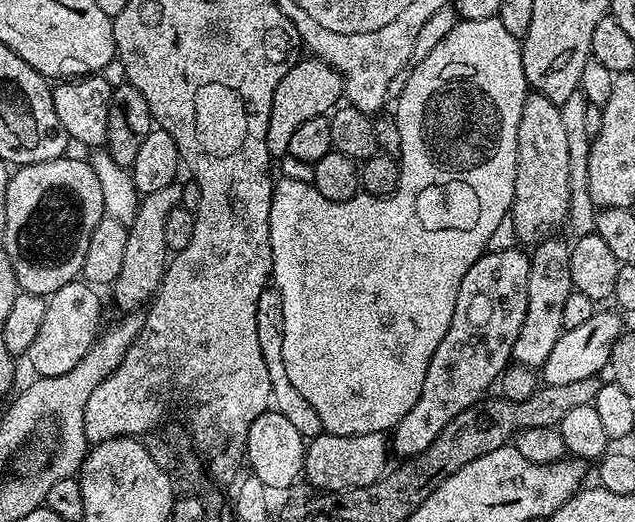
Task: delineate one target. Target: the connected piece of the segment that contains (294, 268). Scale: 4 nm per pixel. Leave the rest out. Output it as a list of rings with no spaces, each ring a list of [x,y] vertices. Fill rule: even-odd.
[[[496,16],[474,21],[458,20],[447,39],[443,39],[443,43],[439,43],[439,47],[435,47],[435,51],[431,51],[427,59],[416,62],[408,70],[405,85],[396,94],[397,133],[401,136],[401,174],[397,188],[401,190],[401,197],[405,197],[405,193],[421,193],[421,197],[417,197],[417,213],[421,213],[421,221],[414,220],[412,212],[401,212],[401,225],[405,233],[413,233],[413,228],[421,225],[421,241],[429,241],[429,245],[297,245],[297,241],[293,241],[293,245],[271,244],[271,251],[277,249],[277,263],[273,266],[271,281],[283,299],[283,363],[287,363],[287,376],[291,378],[295,391],[299,391],[299,395],[303,395],[303,399],[307,399],[311,407],[319,409],[324,432],[345,433],[349,426],[360,426],[357,424],[369,417],[365,409],[381,409],[377,413],[376,428],[385,431],[403,415],[407,415],[411,407],[415,407],[419,391],[423,391],[423,379],[427,379],[431,355],[435,355],[435,347],[439,347],[439,343],[445,340],[451,327],[459,283],[463,283],[463,275],[467,275],[469,268],[490,248],[489,240],[496,235],[501,220],[510,216],[517,170],[517,128],[519,115],[523,115],[526,96],[527,86],[519,38],[511,35],[511,31],[507,31],[507,27],[503,27]],[[345,409],[361,410],[349,414]]]

